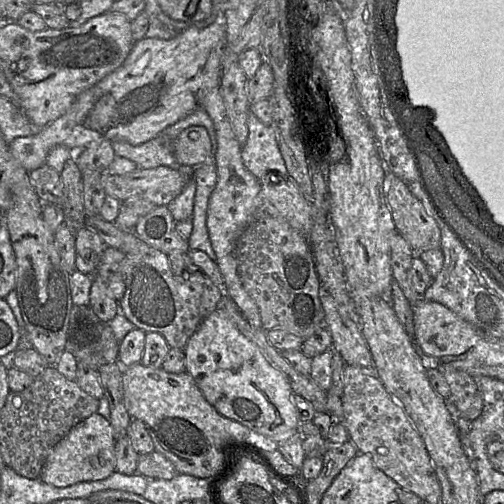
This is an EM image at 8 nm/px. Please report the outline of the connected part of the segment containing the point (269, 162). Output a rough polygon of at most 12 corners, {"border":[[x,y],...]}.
{"border":[[251,112],[241,147],[246,169],[258,180],[288,178],[272,127]]}

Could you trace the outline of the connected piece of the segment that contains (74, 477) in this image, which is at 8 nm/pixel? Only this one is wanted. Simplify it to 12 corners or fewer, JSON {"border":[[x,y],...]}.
{"border":[[93,413],[50,451],[39,475],[63,488],[115,472],[108,420]]}

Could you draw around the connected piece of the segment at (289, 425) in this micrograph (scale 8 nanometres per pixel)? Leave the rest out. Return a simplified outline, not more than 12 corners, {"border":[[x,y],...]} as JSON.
{"border":[[217,308],[185,368],[223,416],[277,444],[300,423],[292,389]]}

